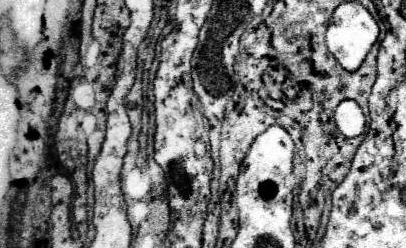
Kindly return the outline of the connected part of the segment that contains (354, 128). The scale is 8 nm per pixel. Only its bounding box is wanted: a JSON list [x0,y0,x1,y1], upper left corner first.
[335,100,365,138]

